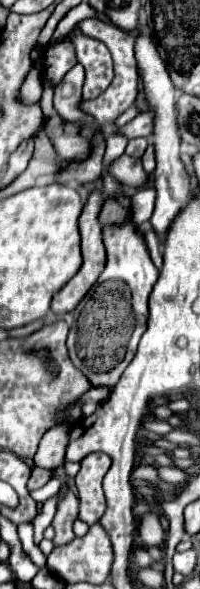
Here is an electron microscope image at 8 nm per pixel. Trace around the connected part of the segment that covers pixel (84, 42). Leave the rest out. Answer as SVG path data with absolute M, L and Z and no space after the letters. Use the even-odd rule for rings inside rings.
M73 29L71 43L75 45L77 61L85 67L85 85L83 85L83 99L99 97L113 79L113 59L101 41L87 37L81 29Z

